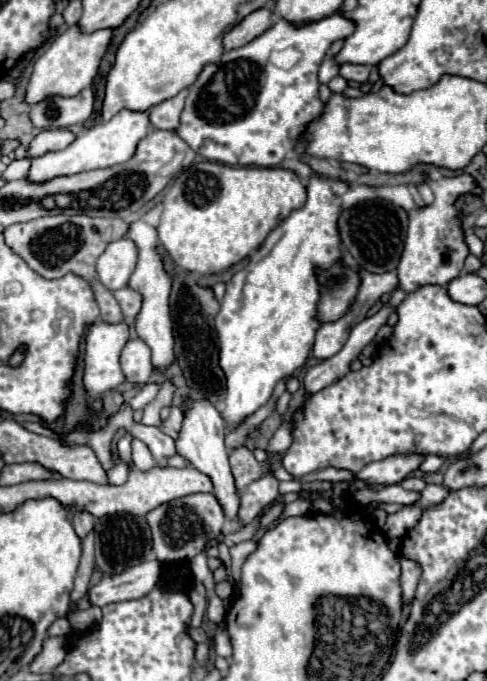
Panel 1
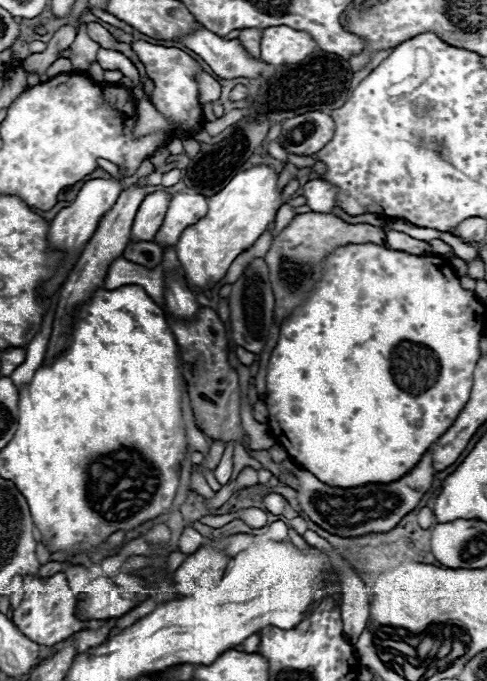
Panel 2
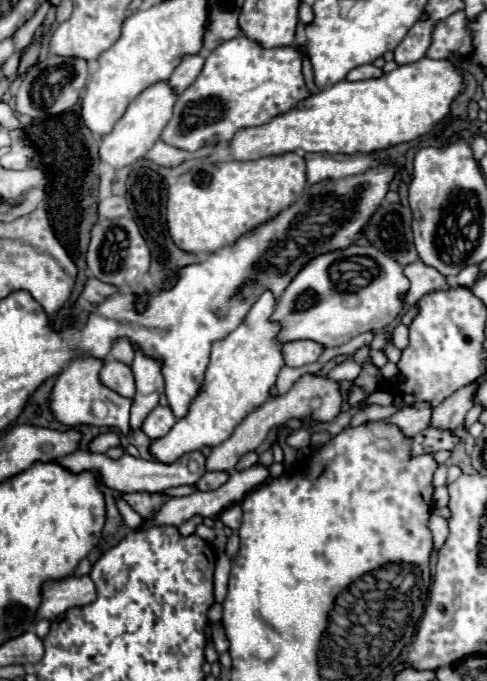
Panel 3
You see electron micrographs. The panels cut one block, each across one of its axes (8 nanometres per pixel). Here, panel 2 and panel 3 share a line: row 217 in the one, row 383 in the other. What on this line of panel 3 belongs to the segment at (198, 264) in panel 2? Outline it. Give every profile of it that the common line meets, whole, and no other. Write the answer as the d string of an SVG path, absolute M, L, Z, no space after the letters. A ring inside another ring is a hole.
M264 290L242 320L242 324L226 338L216 340L212 344L204 386L198 398L192 402L188 416L178 420L164 438L154 440L150 452L156 460L168 464L186 452L222 444L226 438L230 438L234 428L250 412L254 412L254 408L258 408L258 404L264 404L268 400L270 388L276 384L276 376L284 366L282 342L278 340L282 324L270 318L274 314L276 304L278 300L274 298L274 294L270 290Z

